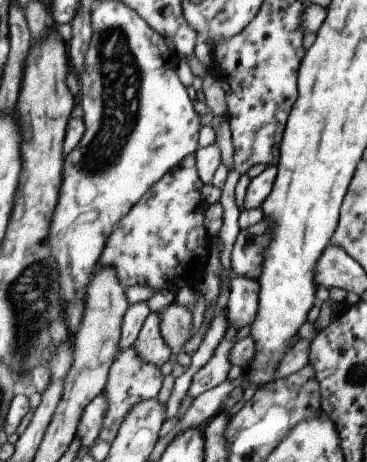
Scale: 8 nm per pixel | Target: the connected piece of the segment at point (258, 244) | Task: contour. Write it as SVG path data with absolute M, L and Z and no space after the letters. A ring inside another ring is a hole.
M264 219L246 229L240 229L230 250L232 275L256 279L260 275L262 255L268 245L268 225Z

